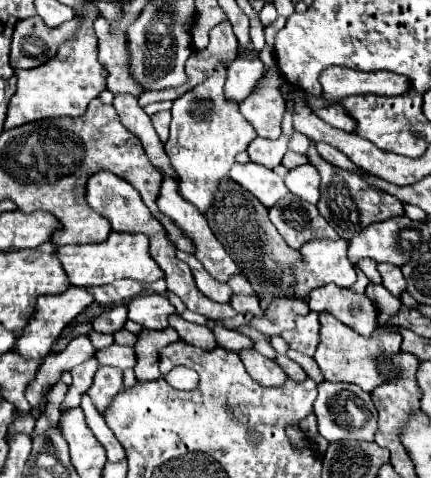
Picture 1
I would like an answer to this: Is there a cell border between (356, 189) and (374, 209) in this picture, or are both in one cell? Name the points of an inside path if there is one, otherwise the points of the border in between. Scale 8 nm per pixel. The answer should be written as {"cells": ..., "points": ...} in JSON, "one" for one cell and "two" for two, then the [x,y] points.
{"cells":"one","points":[[360,203]]}

